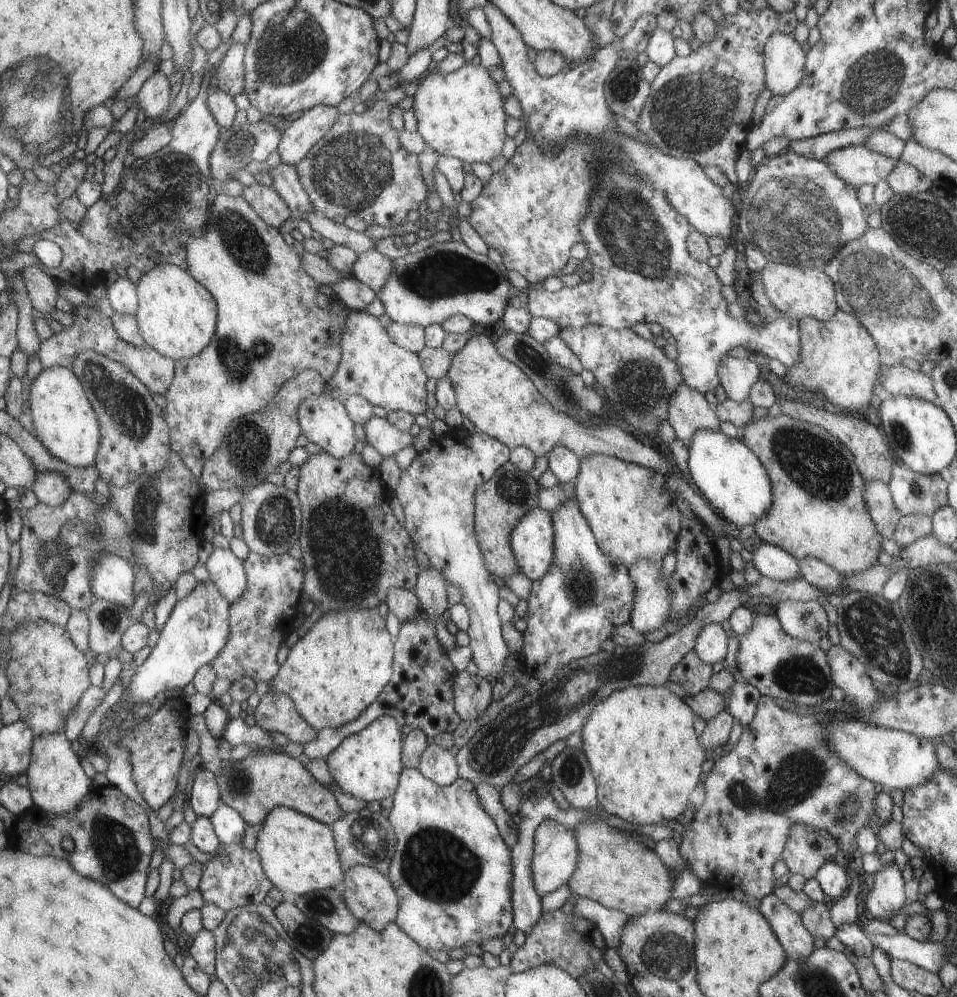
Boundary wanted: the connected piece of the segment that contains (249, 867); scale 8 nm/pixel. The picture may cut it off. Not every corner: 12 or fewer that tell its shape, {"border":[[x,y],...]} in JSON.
{"border":[[220,844],[198,890],[228,912],[273,887],[256,849]]}

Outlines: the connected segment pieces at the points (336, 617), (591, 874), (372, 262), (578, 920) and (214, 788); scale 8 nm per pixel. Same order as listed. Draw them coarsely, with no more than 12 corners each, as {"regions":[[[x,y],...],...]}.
{"regions":[[[376,608],[326,612],[268,693],[317,731],[356,720],[392,674]],[[604,822],[577,825],[573,894],[626,916],[673,889],[653,849]],[[366,250],[352,276],[378,293],[394,268],[391,258]],[[543,913],[510,970],[552,964],[578,979],[608,940],[580,914]],[[198,767],[190,806],[208,816],[222,804],[217,777]]]}

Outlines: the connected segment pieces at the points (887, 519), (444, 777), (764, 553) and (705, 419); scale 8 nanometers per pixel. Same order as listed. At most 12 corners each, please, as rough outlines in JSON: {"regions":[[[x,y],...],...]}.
{"regions":[[[872,480],[865,501],[878,534],[892,539],[901,514],[888,484]],[[428,746],[418,769],[440,787],[459,778],[452,752]],[[762,541],[752,552],[761,576],[796,580],[797,559]],[[685,383],[667,420],[686,448],[696,430],[720,430],[706,398]]]}

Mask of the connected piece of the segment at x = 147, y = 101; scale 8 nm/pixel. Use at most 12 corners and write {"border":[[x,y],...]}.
{"border":[[156,70],[136,101],[148,118],[166,114],[172,98],[170,81]]}

